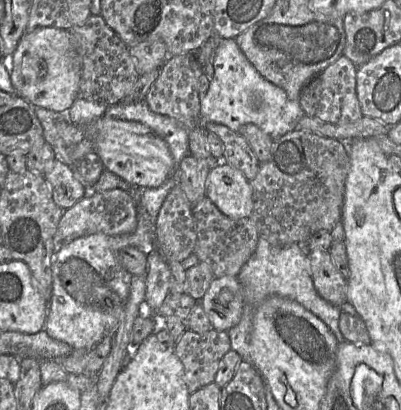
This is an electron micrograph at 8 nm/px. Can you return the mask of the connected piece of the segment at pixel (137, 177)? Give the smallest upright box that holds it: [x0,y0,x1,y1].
[94,116,175,188]

